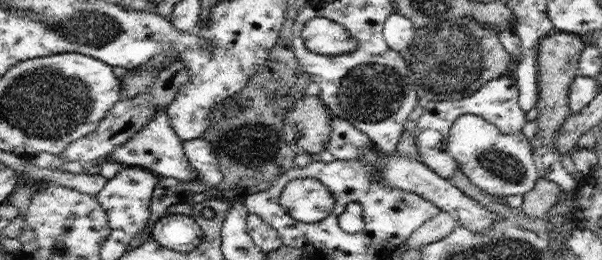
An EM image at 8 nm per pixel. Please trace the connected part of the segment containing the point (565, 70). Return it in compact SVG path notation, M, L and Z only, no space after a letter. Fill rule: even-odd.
M553 30L540 39L537 47L538 62L538 99L536 108L539 116L537 120L537 132L530 140L531 149L553 145L560 133L561 127L570 115L568 101L569 87L573 79L579 74L578 62L586 44L581 36L574 33L563 33Z

